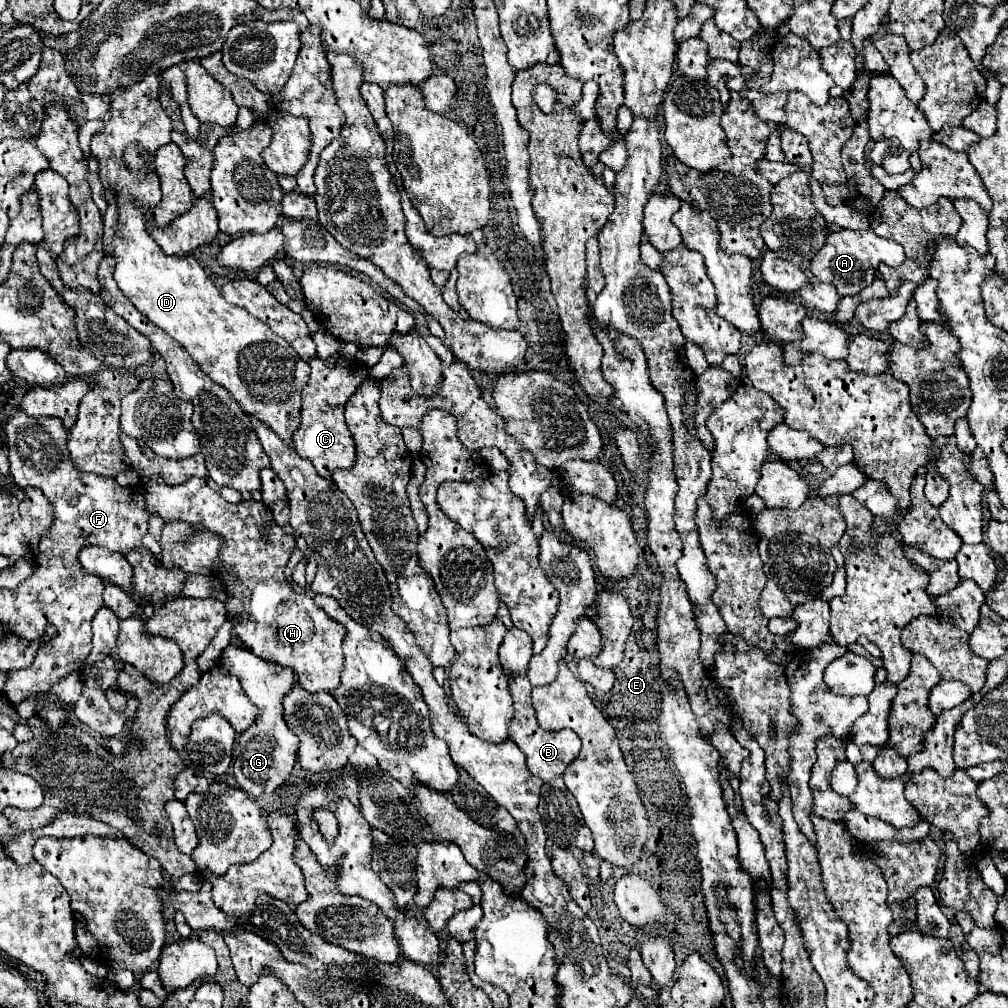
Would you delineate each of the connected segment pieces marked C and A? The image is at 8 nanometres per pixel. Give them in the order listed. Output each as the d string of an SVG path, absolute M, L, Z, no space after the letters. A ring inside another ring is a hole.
M334 354L328 360L310 358L308 364L312 372L310 372L308 384L302 390L302 410L300 410L302 420L298 430L292 434L294 436L292 446L298 452L298 456L314 464L320 476L330 478L336 468L350 468L356 460L354 440L350 438L350 432L346 430L342 412L344 412L346 398L350 398L350 394L354 394L354 390L362 384L362 380L366 380L366 372L362 362L344 358L342 354ZM318 362L322 362L324 368L318 368L320 366Z
M838 230L826 236L824 246L810 262L810 272L820 282L830 282L836 286L840 296L856 296L862 288L870 286L878 272L878 264L886 262L888 266L898 266L904 258L904 250L894 240L886 240L868 230Z

